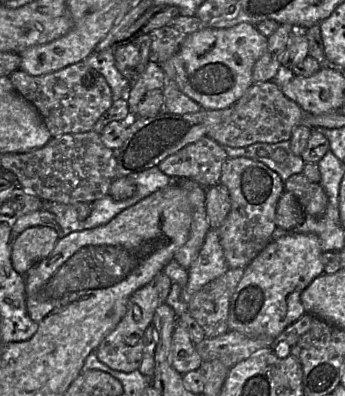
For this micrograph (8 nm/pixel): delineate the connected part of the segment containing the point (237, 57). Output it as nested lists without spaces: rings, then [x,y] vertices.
[[[250,23],[226,29],[203,26],[188,35],[178,52],[160,67],[202,109],[220,110],[232,106],[253,84],[253,66],[267,50],[267,43],[267,37]]]

